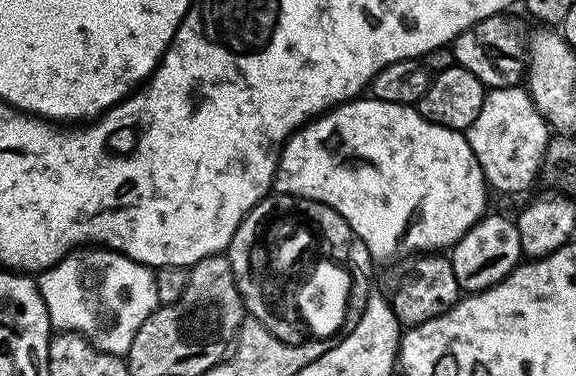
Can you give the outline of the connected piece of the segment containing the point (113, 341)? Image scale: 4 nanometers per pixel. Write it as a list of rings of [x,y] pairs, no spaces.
[[[98,245],[76,249],[37,279],[49,321],[56,332],[76,331],[97,349],[126,356],[137,329],[160,306],[152,268]]]

